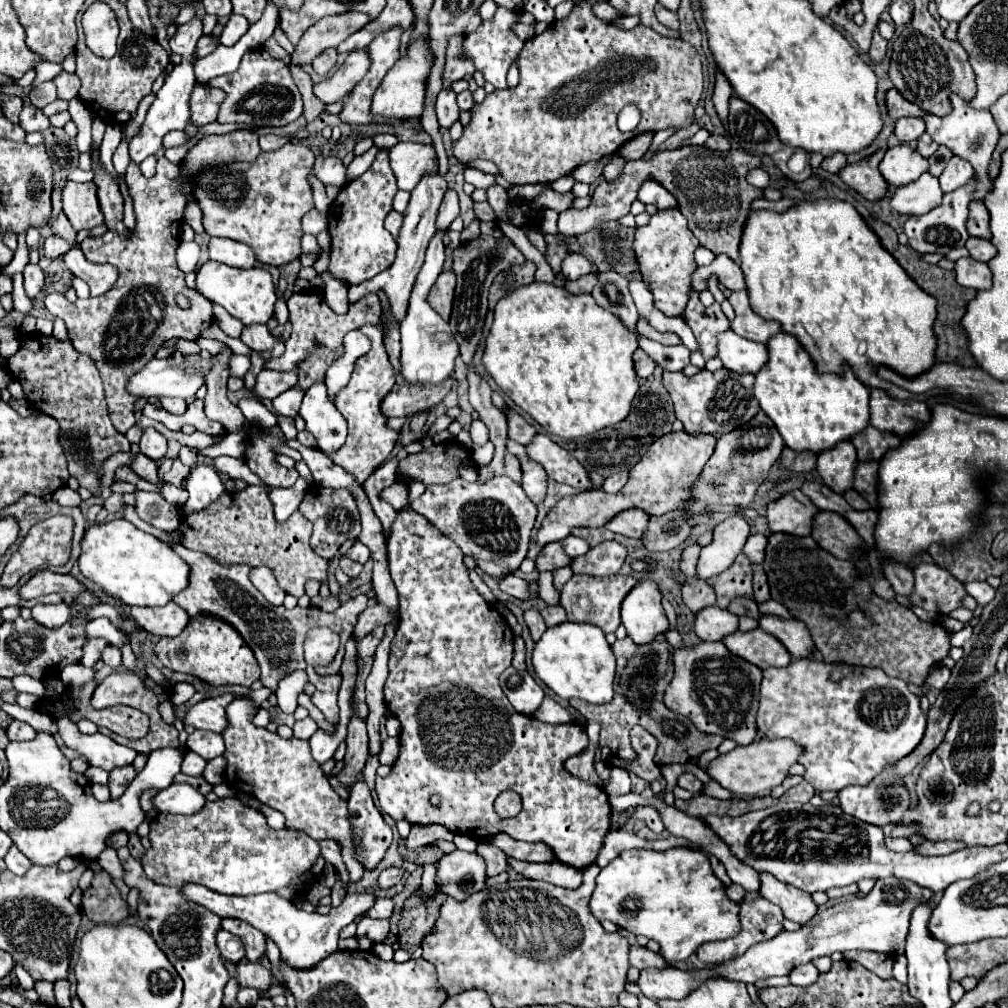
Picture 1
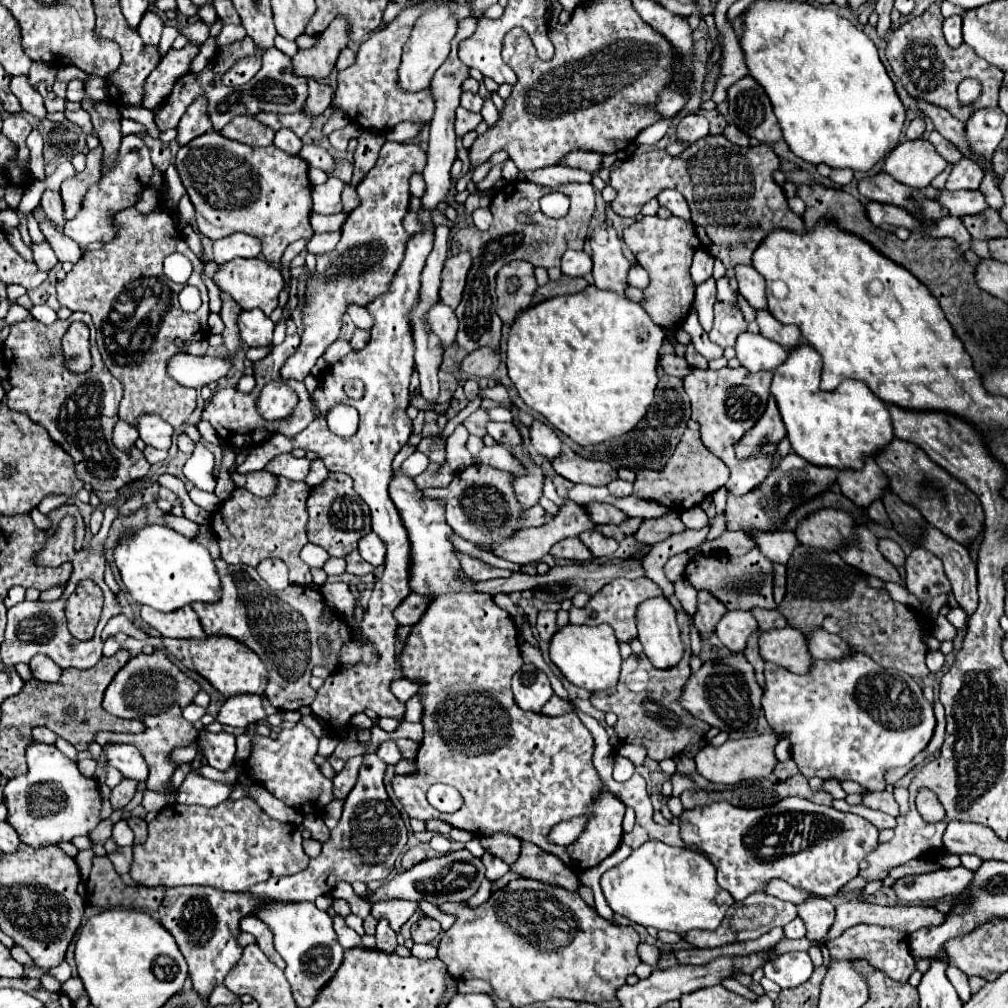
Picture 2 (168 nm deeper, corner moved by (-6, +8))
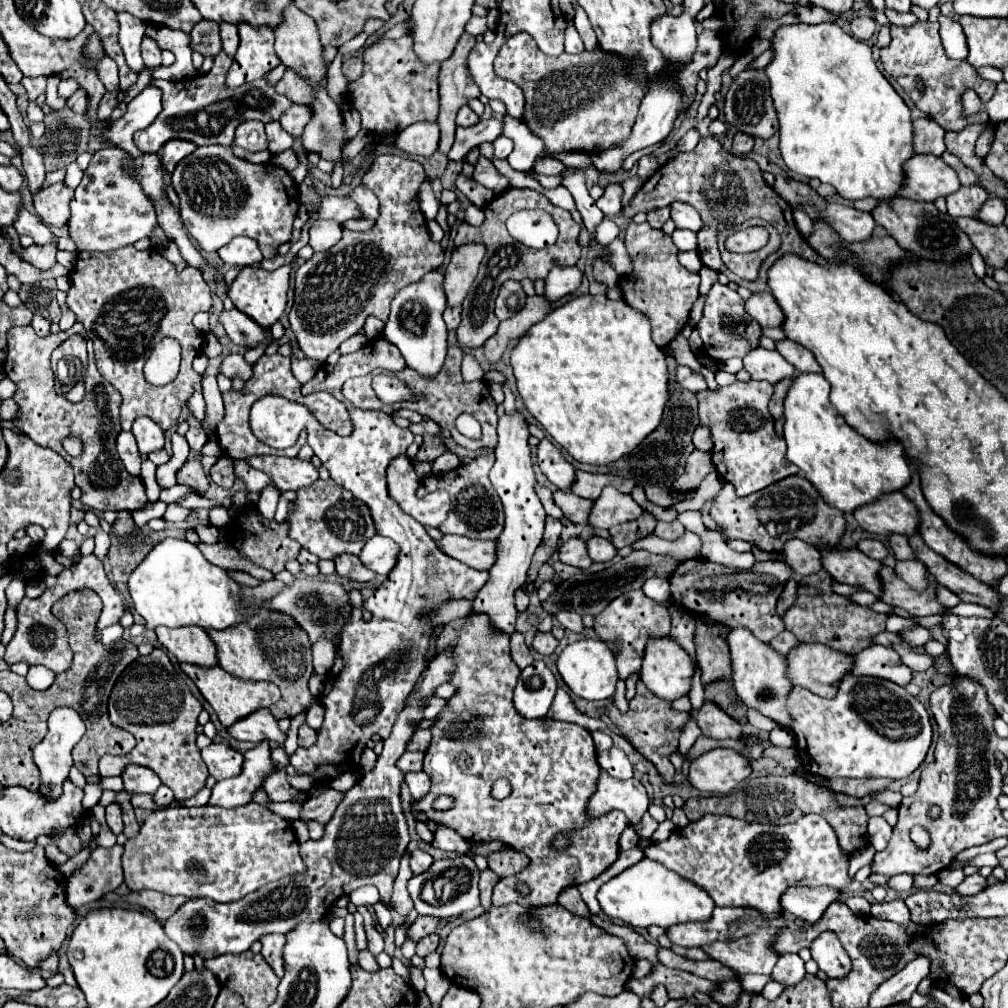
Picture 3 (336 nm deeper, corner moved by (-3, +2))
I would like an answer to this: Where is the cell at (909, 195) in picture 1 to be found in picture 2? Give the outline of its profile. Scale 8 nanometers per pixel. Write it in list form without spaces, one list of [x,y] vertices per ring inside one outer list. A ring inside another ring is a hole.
[[[944,189],[938,203],[948,207],[950,213],[956,215],[956,217],[980,215],[980,213],[984,213],[988,209],[986,197],[980,191],[956,191],[956,193],[950,193],[950,191]]]

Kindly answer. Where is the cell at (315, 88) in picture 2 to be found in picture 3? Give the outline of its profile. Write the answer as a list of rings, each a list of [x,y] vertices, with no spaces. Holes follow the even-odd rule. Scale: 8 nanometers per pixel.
[[[293,105],[291,109],[287,109],[287,111],[283,113],[283,117],[279,119],[279,123],[281,123],[281,127],[283,127],[287,133],[291,133],[291,135],[295,135],[295,137],[301,137],[303,129],[305,129],[305,125],[307,125],[307,121],[309,121],[311,117],[313,117],[311,105]]]

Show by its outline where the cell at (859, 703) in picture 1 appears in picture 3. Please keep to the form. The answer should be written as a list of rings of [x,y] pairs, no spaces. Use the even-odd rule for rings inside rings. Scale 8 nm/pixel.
[[[845,675],[839,683],[839,691],[835,699],[823,699],[819,695],[813,695],[809,689],[793,687],[787,697],[787,709],[793,717],[793,725],[789,729],[795,733],[797,749],[805,771],[809,775],[817,775],[825,779],[831,777],[903,779],[923,763],[933,737],[929,713],[923,707],[923,703],[917,697],[909,695],[905,687],[879,677]]]

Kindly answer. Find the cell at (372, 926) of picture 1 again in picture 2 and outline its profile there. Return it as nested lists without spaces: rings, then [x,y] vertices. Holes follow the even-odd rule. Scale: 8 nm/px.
[[[388,899],[388,901],[378,901],[372,903],[372,915],[376,919],[384,917],[390,921],[390,927],[394,931],[400,931],[400,927],[412,917],[412,913],[418,909],[416,901],[406,901],[406,899]]]

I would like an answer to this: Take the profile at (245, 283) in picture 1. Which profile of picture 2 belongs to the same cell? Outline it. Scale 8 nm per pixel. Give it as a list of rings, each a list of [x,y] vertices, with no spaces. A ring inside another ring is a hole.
[[[236,257],[226,265],[220,265],[220,271],[216,271],[214,275],[216,285],[222,291],[228,291],[228,295],[234,297],[234,301],[242,307],[242,309],[262,309],[266,315],[270,315],[276,307],[278,307],[278,293],[284,289],[284,277],[282,273],[272,267],[270,263],[266,263],[264,259],[242,259]]]

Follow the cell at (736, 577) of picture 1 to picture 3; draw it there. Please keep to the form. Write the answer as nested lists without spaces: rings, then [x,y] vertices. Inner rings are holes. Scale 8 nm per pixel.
[[[689,559],[669,577],[671,595],[675,599],[671,603],[689,609],[695,615],[707,615],[729,629],[737,625],[747,627],[757,639],[767,643],[785,629],[781,617],[775,613],[775,603],[791,577],[793,573],[783,561],[763,561],[755,563],[749,571],[729,571],[725,565],[705,559]]]

